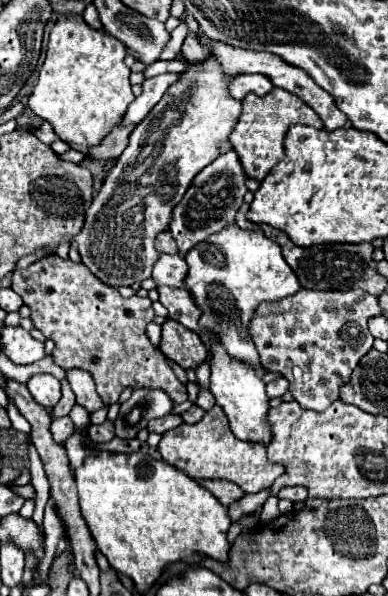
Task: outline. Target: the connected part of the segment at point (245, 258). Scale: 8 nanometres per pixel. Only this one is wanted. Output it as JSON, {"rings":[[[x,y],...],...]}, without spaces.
{"rings":[[[230,223],[230,227],[224,227],[224,231],[218,231],[216,235],[210,235],[208,241],[192,247],[184,259],[190,267],[186,289],[202,309],[200,325],[216,333],[230,355],[240,357],[244,363],[260,369],[258,351],[248,335],[248,323],[254,309],[262,301],[284,299],[300,289],[300,283],[284,261],[280,247],[264,237],[262,231],[240,229],[236,223]]]}

